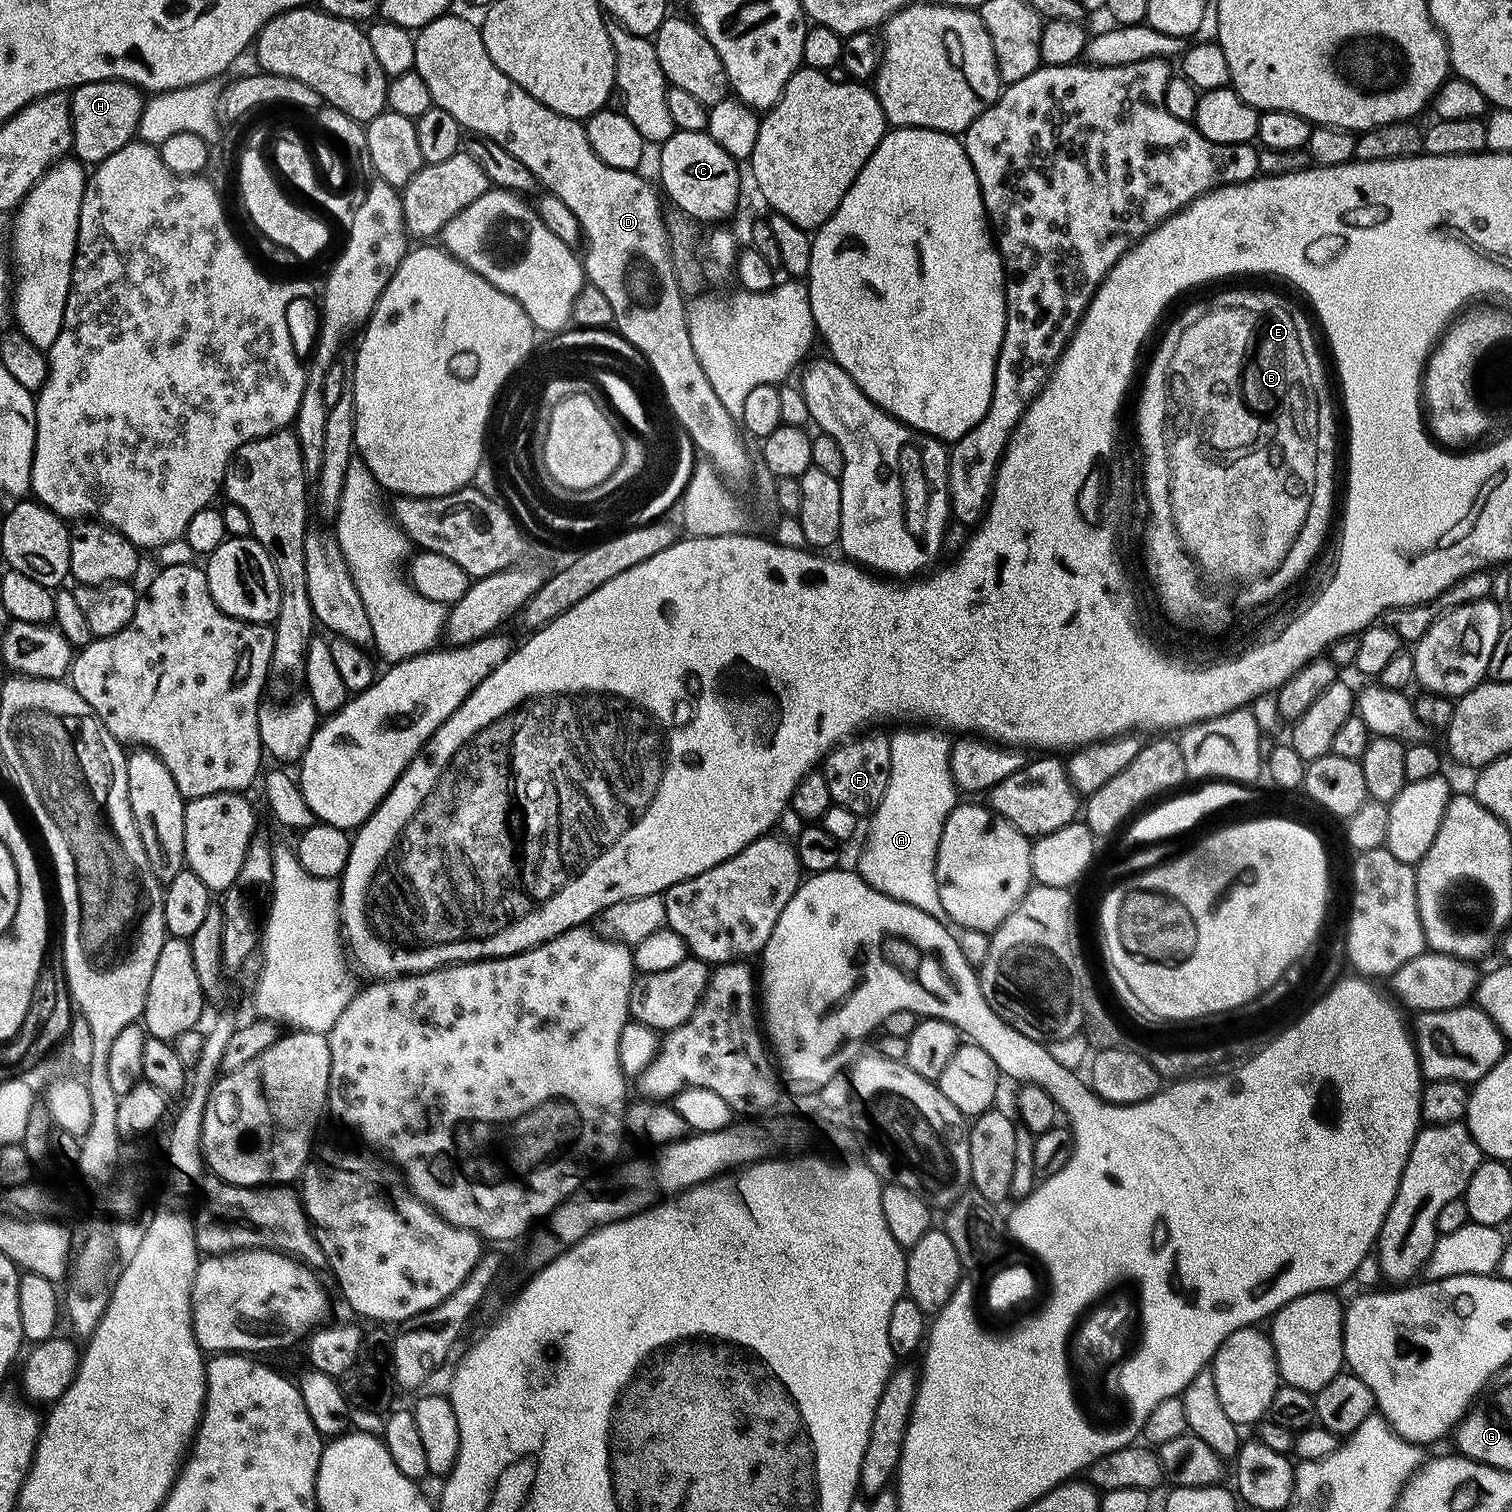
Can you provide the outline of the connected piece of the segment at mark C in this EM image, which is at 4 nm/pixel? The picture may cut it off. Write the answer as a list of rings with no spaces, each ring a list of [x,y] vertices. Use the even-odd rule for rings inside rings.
[[[677,132],[665,142],[659,145],[658,152],[660,152],[660,184],[663,195],[668,196],[685,212],[688,216],[693,216],[696,220],[720,220],[716,222],[724,222],[724,219],[731,214],[736,208],[736,203],[740,200],[740,168],[741,165],[730,154],[726,154],[726,150],[722,150],[722,146],[718,146],[718,142],[714,142],[714,138],[710,138],[707,132]]]

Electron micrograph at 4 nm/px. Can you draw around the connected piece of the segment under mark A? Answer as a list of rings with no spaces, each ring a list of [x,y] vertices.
[[[932,726],[904,727],[908,728],[891,733],[890,736],[890,782],[886,782],[886,794],[882,794],[882,802],[870,817],[872,825],[868,828],[868,841],[860,852],[858,871],[864,881],[874,886],[874,890],[890,898],[898,898],[898,902],[918,906],[918,910],[926,910],[930,918],[938,918],[938,922],[948,924],[949,918],[942,906],[942,898],[938,898],[936,855],[946,818],[958,803],[958,785],[952,778],[952,765],[948,763],[950,740],[943,736],[943,731]]]

